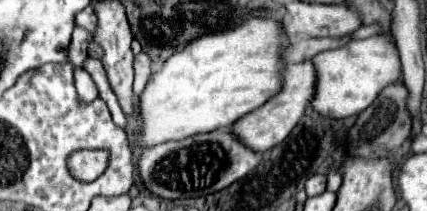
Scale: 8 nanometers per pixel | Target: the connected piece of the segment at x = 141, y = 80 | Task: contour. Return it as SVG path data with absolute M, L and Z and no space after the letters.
M138 53L134 57L134 83L136 83L136 95L140 95L146 87L146 81L148 77L152 75L152 69L150 69L150 57L146 53Z

